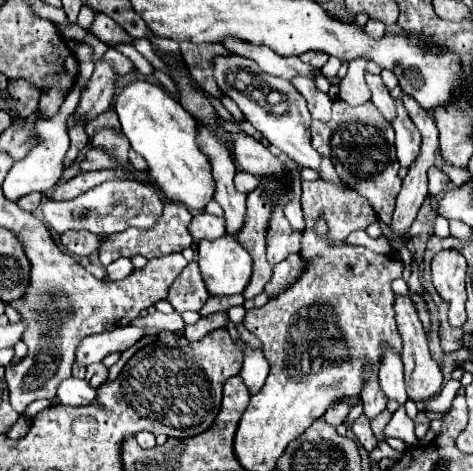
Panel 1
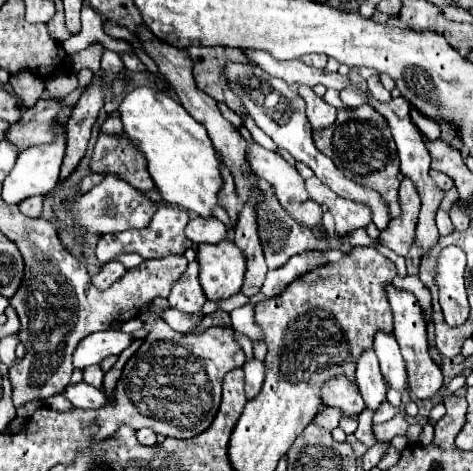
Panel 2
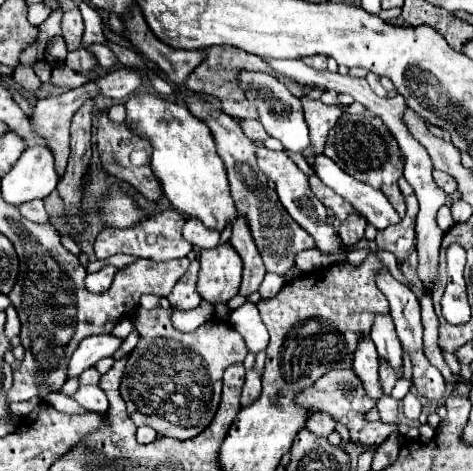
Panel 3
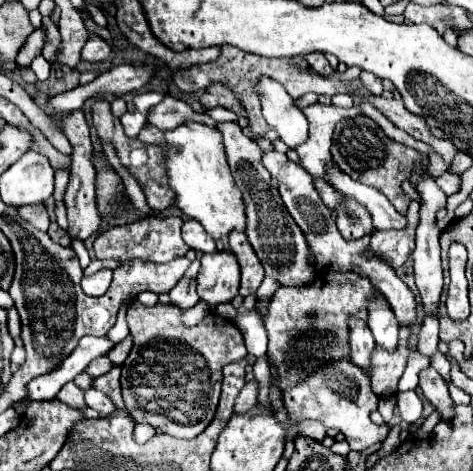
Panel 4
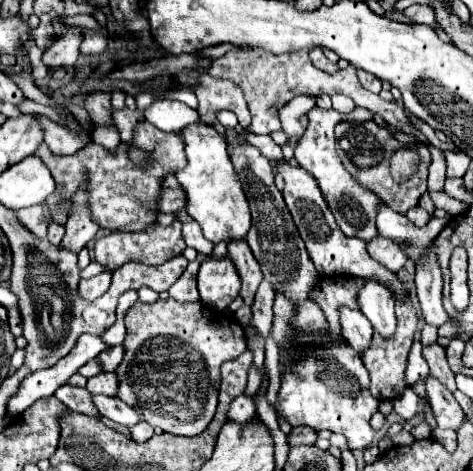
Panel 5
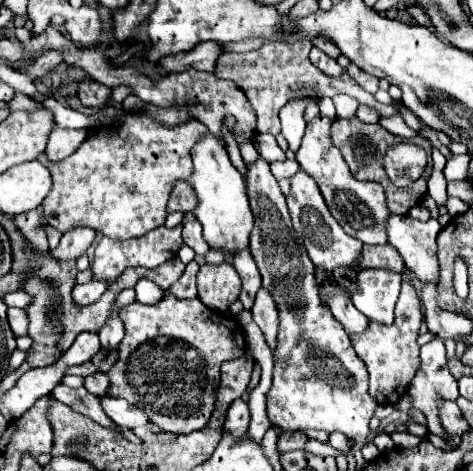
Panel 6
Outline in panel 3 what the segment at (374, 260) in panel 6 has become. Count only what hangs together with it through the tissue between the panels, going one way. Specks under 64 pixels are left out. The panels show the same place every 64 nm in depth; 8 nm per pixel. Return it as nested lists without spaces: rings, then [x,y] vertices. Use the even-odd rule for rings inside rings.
[[[406,196],[406,208],[408,208],[408,212],[400,224],[378,230],[378,234],[374,238],[374,242],[380,250],[392,252],[400,262],[404,262],[416,248],[416,234],[414,234],[416,212],[418,212],[416,196]]]

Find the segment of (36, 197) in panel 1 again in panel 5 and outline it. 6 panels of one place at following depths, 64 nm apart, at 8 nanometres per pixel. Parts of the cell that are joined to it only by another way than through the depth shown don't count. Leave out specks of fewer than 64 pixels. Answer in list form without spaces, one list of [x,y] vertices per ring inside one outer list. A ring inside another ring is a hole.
[[[32,206],[32,208],[22,208],[16,212],[20,224],[24,224],[24,228],[28,228],[34,236],[46,238],[46,228],[48,228],[48,220],[44,216],[44,208],[42,206]]]

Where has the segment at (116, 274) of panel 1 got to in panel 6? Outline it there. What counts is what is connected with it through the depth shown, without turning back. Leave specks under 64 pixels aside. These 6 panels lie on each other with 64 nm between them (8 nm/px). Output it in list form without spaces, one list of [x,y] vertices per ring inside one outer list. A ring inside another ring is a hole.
[[[90,280],[90,282],[86,282],[86,284],[74,286],[72,298],[74,298],[74,304],[78,304],[78,306],[88,306],[88,304],[94,304],[104,292],[106,292],[106,282]]]

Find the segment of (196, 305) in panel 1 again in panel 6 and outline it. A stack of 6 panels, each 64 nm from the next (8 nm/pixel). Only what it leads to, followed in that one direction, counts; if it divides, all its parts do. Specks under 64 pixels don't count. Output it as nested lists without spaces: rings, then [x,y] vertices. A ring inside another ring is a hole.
[[[192,260],[186,266],[184,274],[180,276],[180,280],[170,286],[170,292],[176,298],[196,298],[198,296],[198,292],[196,292],[196,274],[198,274],[198,264]]]

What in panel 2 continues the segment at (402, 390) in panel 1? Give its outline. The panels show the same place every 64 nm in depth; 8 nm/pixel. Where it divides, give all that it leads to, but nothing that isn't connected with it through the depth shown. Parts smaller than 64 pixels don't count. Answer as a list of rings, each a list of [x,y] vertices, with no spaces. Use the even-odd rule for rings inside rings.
[[[376,332],[374,336],[374,350],[380,360],[380,370],[390,388],[398,388],[400,392],[406,390],[406,364],[396,344],[396,338],[388,332]]]

